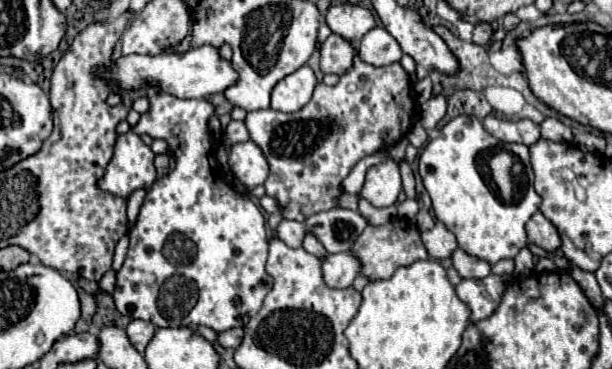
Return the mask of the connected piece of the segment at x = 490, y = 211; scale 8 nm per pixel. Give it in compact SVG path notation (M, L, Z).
M462 115L448 121L440 129L440 135L428 141L418 157L420 179L432 199L436 219L456 235L460 249L492 265L500 259L516 257L516 253L526 247L524 225L538 211L542 201L534 189L528 189L518 203L504 203L496 193L490 191L476 161L480 153L498 145L500 141L492 137L476 117Z

